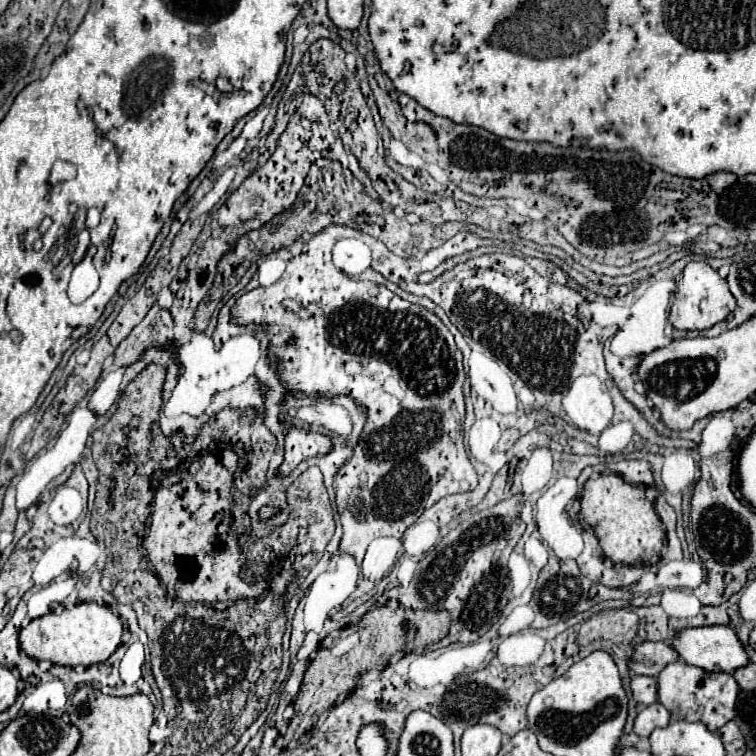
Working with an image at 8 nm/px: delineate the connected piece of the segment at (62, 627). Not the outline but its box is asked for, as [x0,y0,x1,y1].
[20,602,122,666]

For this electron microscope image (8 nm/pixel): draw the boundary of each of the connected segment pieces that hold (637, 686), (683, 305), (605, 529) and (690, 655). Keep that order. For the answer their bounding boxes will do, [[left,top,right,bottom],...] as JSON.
[[632,676,656,706],[670,262,736,330],[582,474,664,564],[672,626,748,672]]

